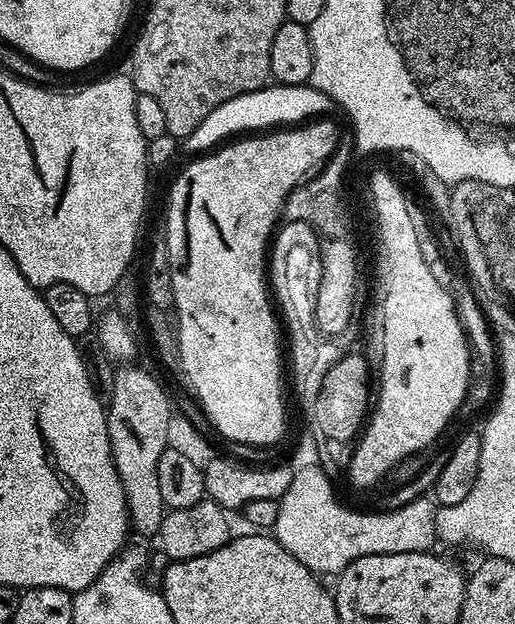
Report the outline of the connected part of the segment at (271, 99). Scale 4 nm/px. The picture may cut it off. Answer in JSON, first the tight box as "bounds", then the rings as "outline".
{"bounds":[185,84,333,152],"outline":[[[271,84],[262,90],[237,96],[213,108],[213,112],[209,112],[209,116],[205,116],[201,124],[197,124],[197,132],[193,132],[186,138],[185,146],[191,150],[199,150],[195,152],[211,152],[220,144],[226,143],[232,136],[239,136],[244,132],[263,132],[268,128],[282,127],[284,124],[303,124],[316,116],[330,115],[327,114],[330,110],[333,110],[331,98],[310,84],[301,86]]]}

